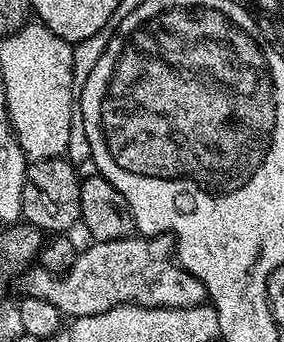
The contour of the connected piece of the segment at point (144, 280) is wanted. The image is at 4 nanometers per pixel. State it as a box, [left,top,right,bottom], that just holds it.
[19,234,208,320]

